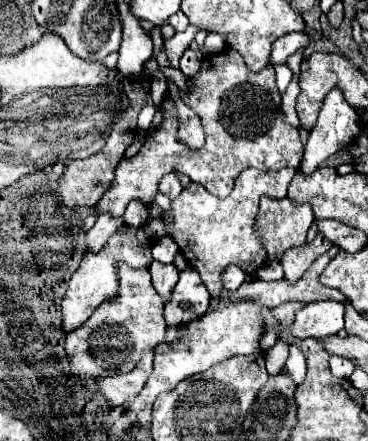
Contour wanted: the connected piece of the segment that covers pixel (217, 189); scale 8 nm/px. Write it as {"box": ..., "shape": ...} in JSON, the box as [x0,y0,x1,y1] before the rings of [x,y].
{"box":[94,50,304,218],"shape":[[[224,50],[216,56],[204,58],[200,72],[188,82],[188,92],[180,92],[180,96],[194,112],[198,112],[206,132],[206,144],[200,150],[188,150],[184,144],[180,144],[176,140],[176,110],[174,106],[162,104],[162,116],[154,116],[142,152],[128,160],[124,158],[118,164],[114,184],[94,206],[96,214],[108,212],[114,218],[120,218],[128,202],[140,200],[146,204],[154,200],[158,180],[168,172],[188,174],[192,182],[202,184],[210,194],[226,198],[234,188],[234,180],[246,168],[274,172],[286,166],[300,166],[304,148],[300,136],[296,136],[296,128],[284,122],[278,104],[264,104],[264,98],[272,102],[272,98],[278,96],[270,66],[260,72],[250,72],[238,52]]]}

